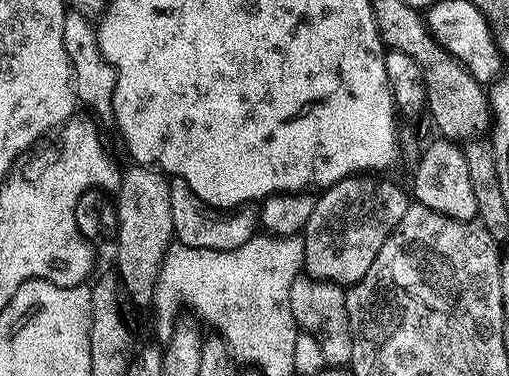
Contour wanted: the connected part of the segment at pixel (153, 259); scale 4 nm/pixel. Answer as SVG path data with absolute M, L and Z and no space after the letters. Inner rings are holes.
M132 165L125 168L120 177L120 185L116 190L114 204L118 211L118 269L123 284L135 287L136 290L149 294L155 286L156 277L160 273L160 265L164 253L172 244L173 209L170 207L170 179L155 167Z

